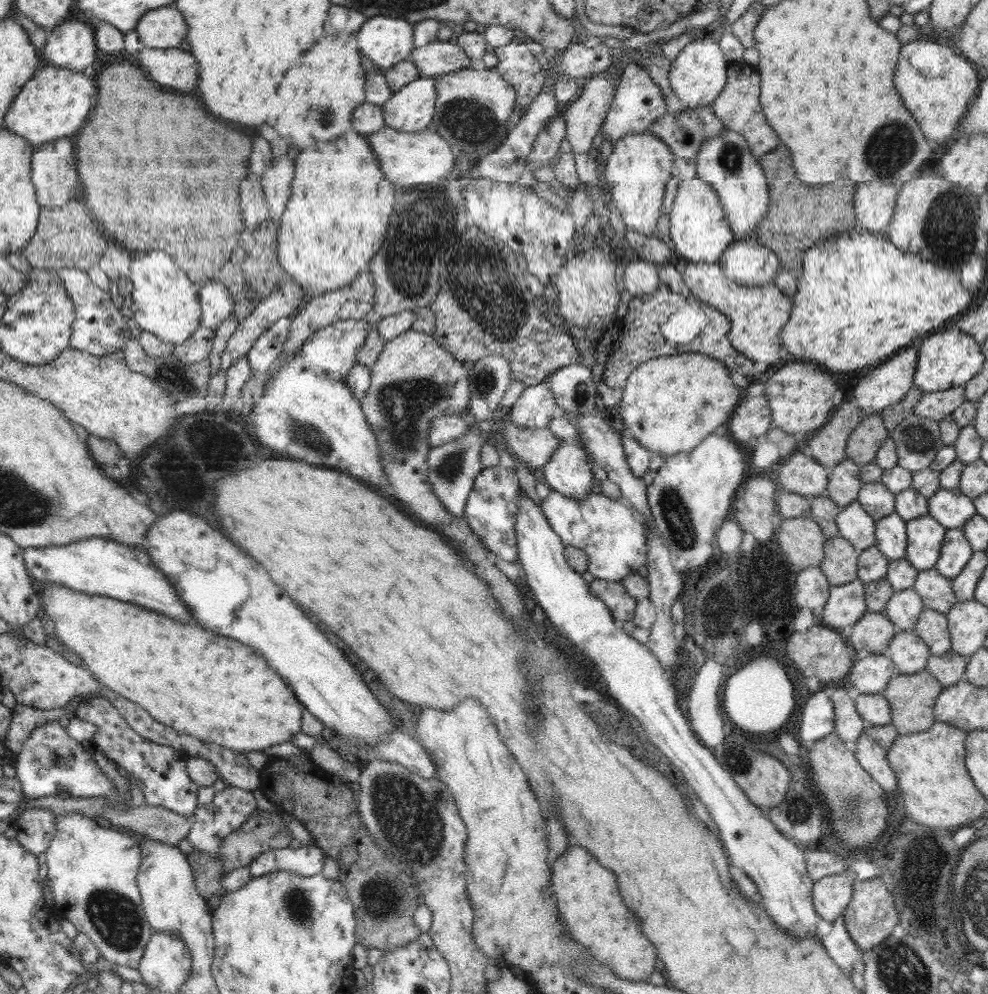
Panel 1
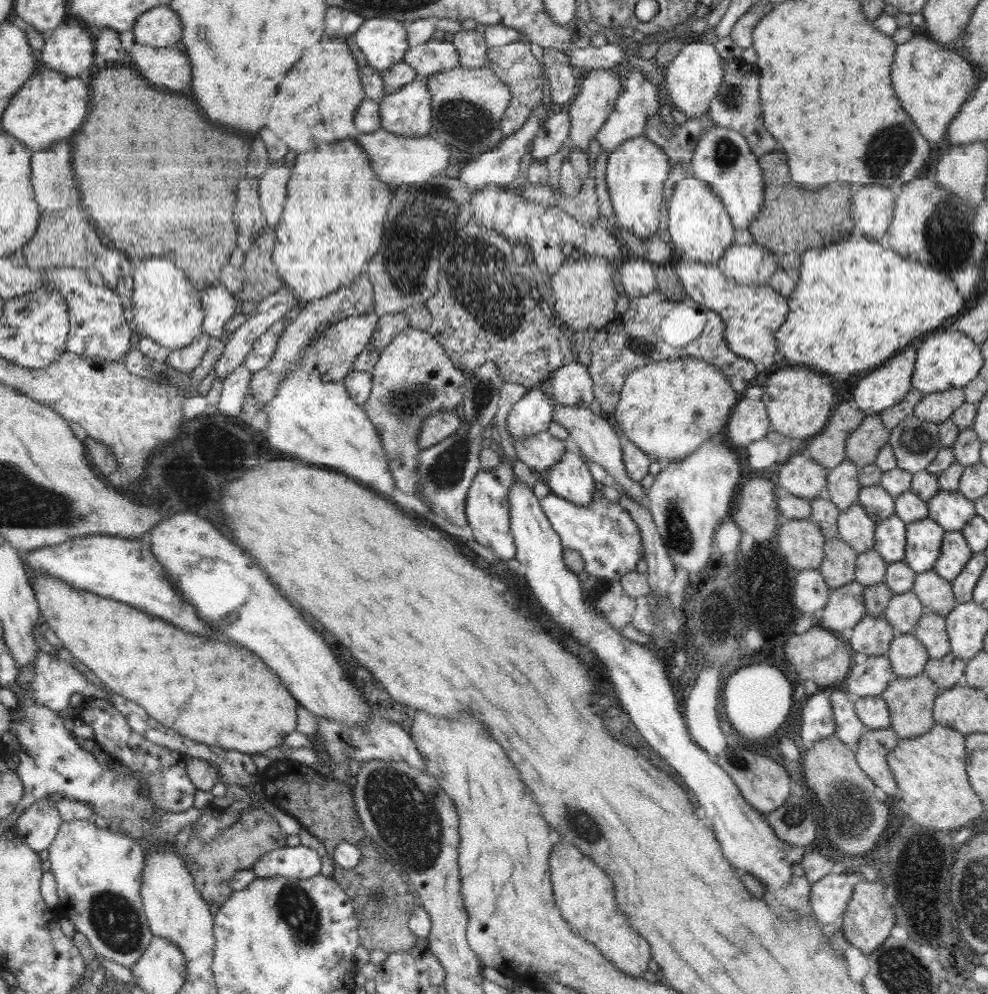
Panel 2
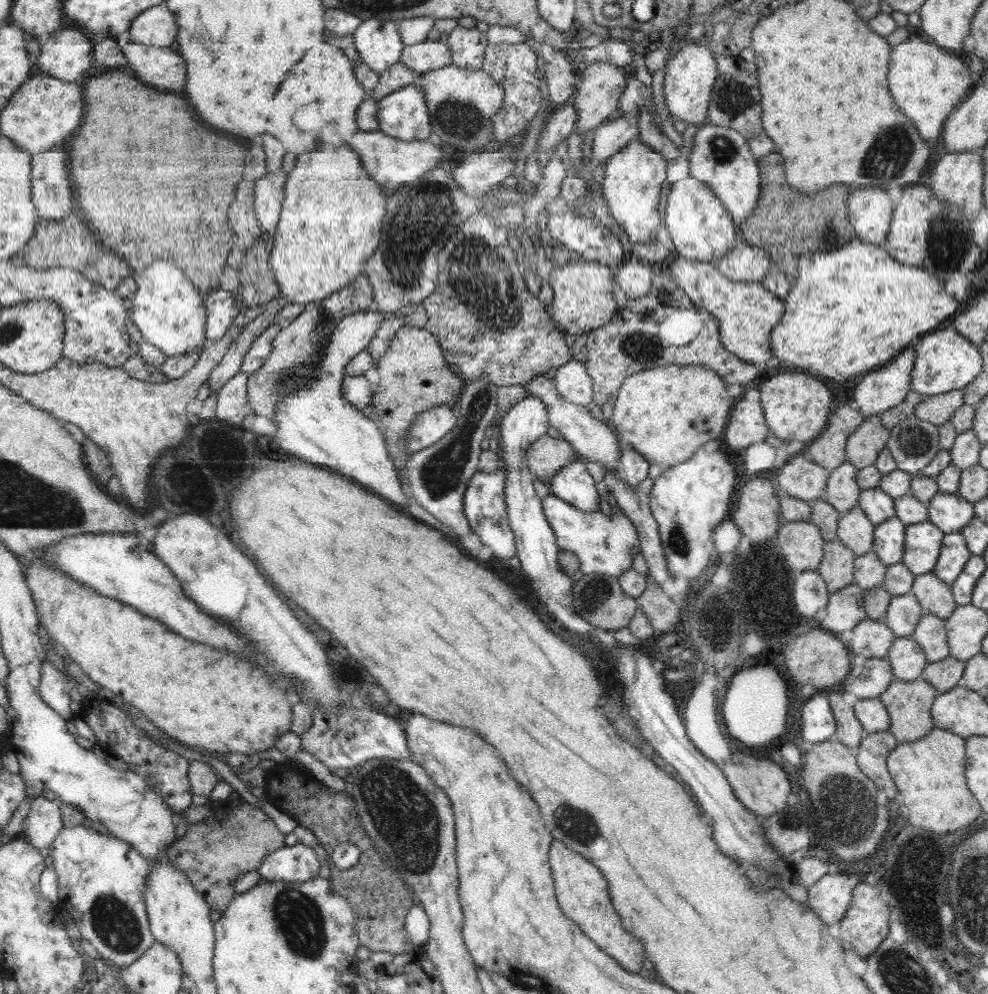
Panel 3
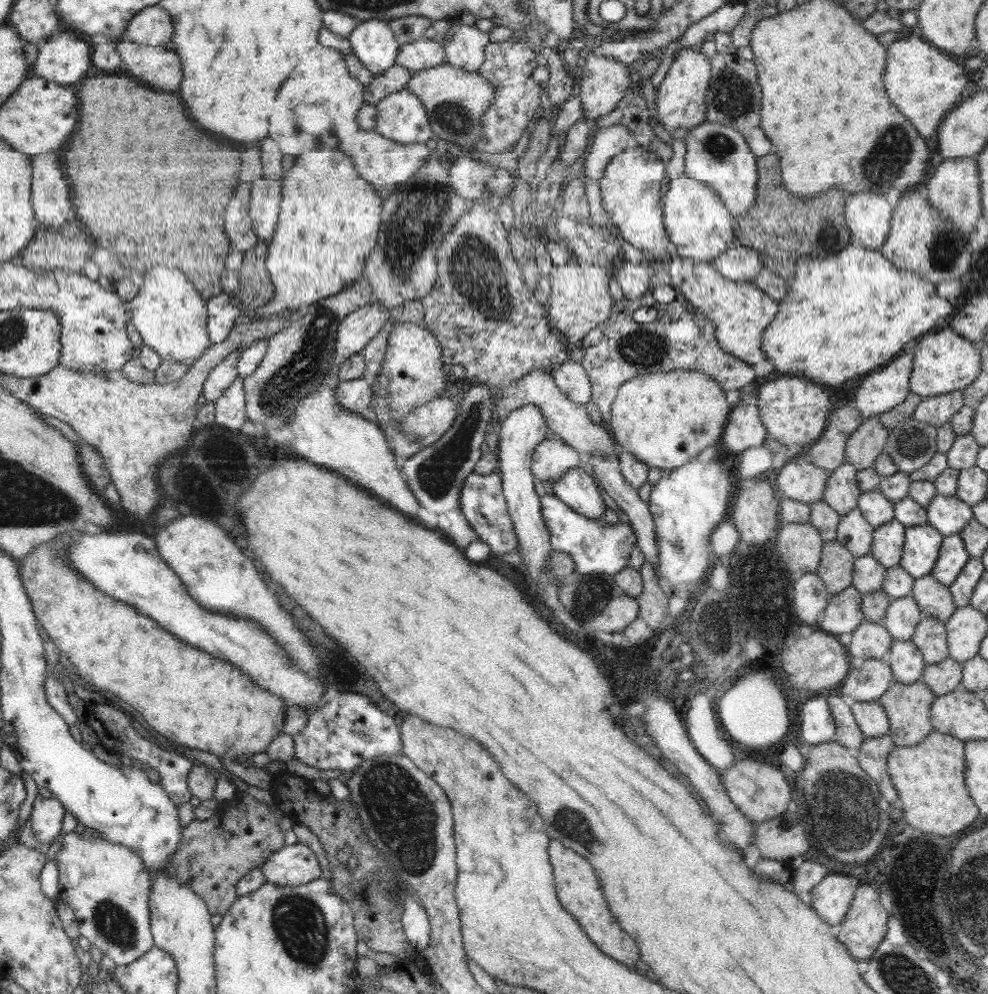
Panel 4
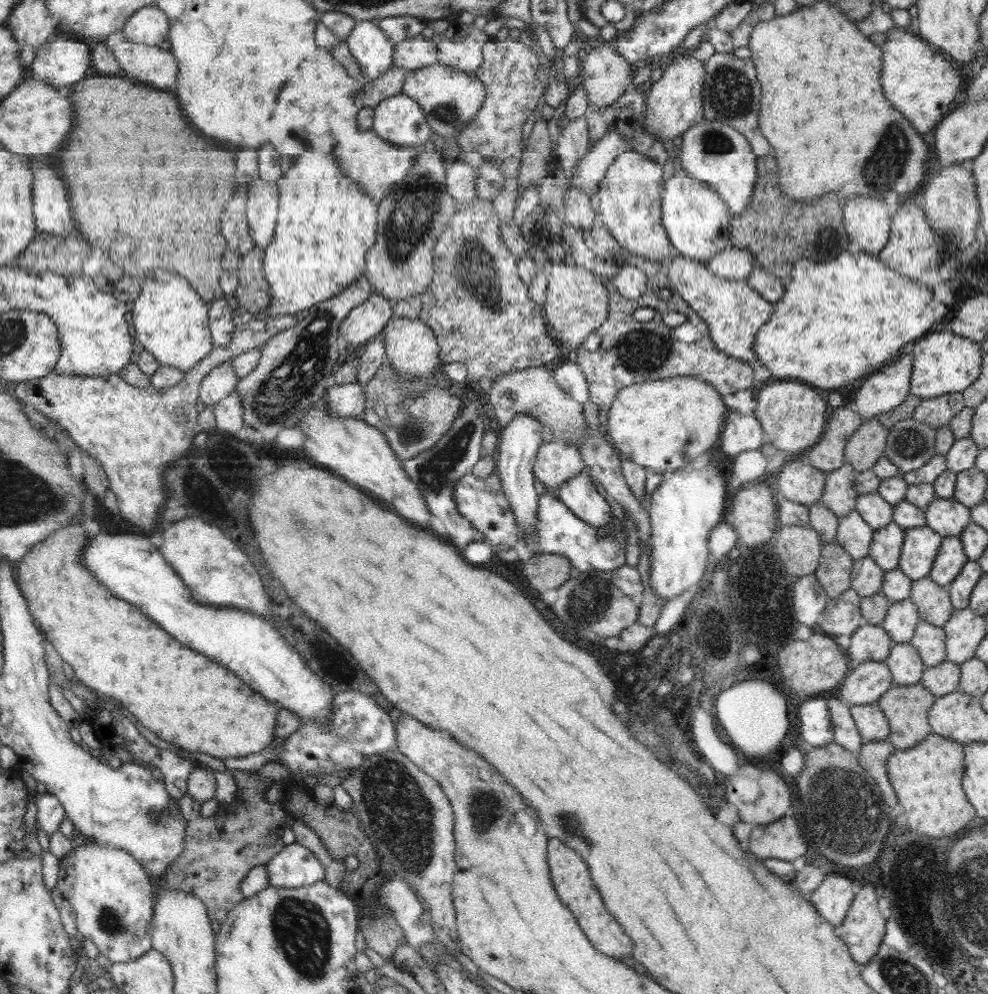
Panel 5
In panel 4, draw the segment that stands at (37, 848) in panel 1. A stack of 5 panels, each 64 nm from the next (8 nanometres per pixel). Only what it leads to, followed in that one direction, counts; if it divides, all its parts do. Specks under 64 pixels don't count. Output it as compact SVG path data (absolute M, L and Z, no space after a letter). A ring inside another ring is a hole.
M38 794L29 816L34 838L40 844L49 844L62 833L65 809L54 797L45 798Z

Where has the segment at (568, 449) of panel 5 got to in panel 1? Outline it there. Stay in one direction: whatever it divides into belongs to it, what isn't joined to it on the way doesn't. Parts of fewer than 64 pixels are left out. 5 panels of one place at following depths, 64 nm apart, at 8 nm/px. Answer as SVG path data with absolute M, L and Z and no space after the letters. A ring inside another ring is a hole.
M503 413L494 418L494 429L500 431L504 442L508 443L510 452L520 465L525 465L532 471L546 465L554 450L560 445L561 439L556 437L549 429L522 427Z

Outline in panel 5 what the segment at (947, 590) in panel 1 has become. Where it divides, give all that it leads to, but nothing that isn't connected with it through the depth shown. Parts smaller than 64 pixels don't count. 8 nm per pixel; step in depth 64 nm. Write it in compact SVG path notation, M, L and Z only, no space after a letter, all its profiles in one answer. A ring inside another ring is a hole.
M930 577L913 581L909 598L916 604L920 620L944 626L955 611L946 587Z

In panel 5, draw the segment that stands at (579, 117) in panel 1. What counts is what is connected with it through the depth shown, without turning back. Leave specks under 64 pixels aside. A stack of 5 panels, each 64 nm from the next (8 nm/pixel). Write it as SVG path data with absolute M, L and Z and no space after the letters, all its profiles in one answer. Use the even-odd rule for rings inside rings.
M595 41L587 49L580 69L579 86L596 111L608 109L631 89L636 71L615 52L612 43L602 41Z

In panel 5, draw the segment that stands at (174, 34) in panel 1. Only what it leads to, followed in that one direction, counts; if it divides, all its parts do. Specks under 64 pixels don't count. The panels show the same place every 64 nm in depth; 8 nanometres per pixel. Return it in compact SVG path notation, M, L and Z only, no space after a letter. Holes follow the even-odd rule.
M155 5L139 8L124 25L123 32L127 41L137 41L154 47L168 40L168 17Z

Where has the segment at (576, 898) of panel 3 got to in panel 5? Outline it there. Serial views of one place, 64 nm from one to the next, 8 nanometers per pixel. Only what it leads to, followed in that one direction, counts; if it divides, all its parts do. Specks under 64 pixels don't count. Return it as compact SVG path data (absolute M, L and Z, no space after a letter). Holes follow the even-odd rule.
M549 838L547 842L548 866L554 890L558 893L558 898L562 904L572 911L577 923L588 940L598 951L606 956L611 956L619 961L623 958L632 957L634 942L622 932L620 924L610 916L604 908L604 902L600 898L600 892L594 888L594 882L590 880L590 870L588 864L574 852L570 850L561 840Z

